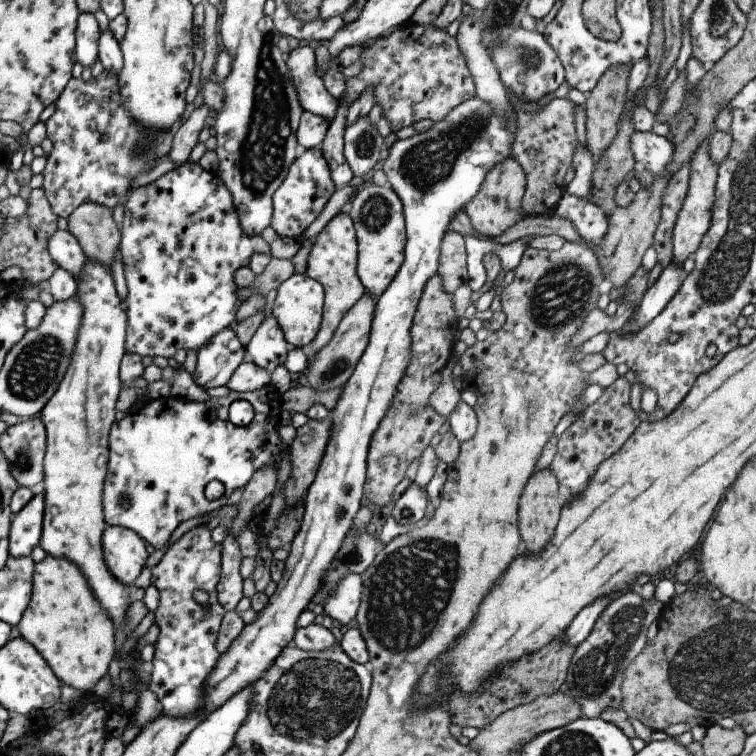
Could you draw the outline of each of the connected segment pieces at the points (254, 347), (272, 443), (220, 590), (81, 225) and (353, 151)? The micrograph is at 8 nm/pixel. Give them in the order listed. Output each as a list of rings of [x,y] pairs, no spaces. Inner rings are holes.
[[[271,314],[261,320],[251,340],[244,345],[244,352],[249,354],[251,362],[267,374],[271,374],[277,366],[283,364],[285,354],[291,349],[277,320]]]
[[[268,383],[259,388],[259,390],[242,392],[241,394],[229,391],[229,394],[225,394],[225,396],[210,397],[205,400],[205,402],[193,402],[193,400],[183,400],[171,396],[159,397],[151,400],[149,399],[147,402],[138,401],[132,411],[124,413],[120,420],[113,421],[112,427],[110,428],[108,434],[108,459],[106,464],[107,472],[104,476],[101,497],[105,524],[117,525],[132,530],[135,534],[137,534],[137,536],[140,536],[141,540],[144,540],[146,544],[153,546],[155,550],[163,550],[163,547],[165,547],[169,540],[171,532],[175,530],[176,526],[179,526],[179,524],[181,524],[181,522],[185,522],[185,520],[189,520],[189,518],[209,514],[209,512],[217,510],[217,508],[221,508],[221,506],[225,506],[225,504],[229,504],[229,494],[238,488],[244,487],[245,484],[249,482],[249,477],[253,474],[253,472],[255,472],[255,470],[259,470],[259,468],[263,468],[263,466],[273,466],[273,470],[275,470],[275,474],[277,474],[279,468],[278,464],[281,459],[283,457],[286,459],[290,458],[289,446],[285,446],[285,444],[279,440],[279,436],[277,436],[277,431],[280,427],[278,422],[280,400],[280,394],[275,390],[271,383]],[[233,400],[246,400],[249,404],[251,404],[251,408],[253,408],[253,418],[249,424],[246,424],[245,426],[233,426],[233,424],[229,422],[229,418],[227,418],[227,406],[229,406]],[[211,412],[215,414],[215,418],[213,418],[213,420],[209,420],[209,414],[211,414]],[[210,480],[220,481],[224,488],[223,493],[212,501],[206,500],[203,495],[203,488],[205,488],[207,482]]]
[[[227,530],[227,538],[220,544],[221,564],[215,588],[215,598],[224,612],[227,612],[233,611],[242,597],[242,579],[239,575],[239,563],[242,556],[236,538],[233,538],[230,530]]]
[[[85,202],[66,218],[67,230],[79,243],[87,259],[109,268],[119,253],[120,230],[105,206]]]
[[[367,114],[344,128],[343,156],[351,168],[352,176],[363,176],[379,166],[383,138]]]

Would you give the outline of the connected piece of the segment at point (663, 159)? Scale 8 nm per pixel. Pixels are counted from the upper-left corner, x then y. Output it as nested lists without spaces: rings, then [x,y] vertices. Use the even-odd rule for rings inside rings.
[[[634,131],[629,138],[629,148],[634,162],[642,164],[652,176],[665,172],[673,154],[673,144],[664,136],[655,135],[651,131]]]

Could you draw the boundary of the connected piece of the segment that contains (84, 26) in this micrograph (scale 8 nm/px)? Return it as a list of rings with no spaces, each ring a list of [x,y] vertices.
[[[79,12],[74,33],[74,53],[77,64],[83,68],[89,68],[98,59],[97,40],[100,34],[99,26],[97,26],[93,14]]]

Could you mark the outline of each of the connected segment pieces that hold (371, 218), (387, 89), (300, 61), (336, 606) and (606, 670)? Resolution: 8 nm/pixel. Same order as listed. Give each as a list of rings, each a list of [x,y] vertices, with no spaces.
[[[373,183],[356,191],[349,201],[351,209],[347,214],[355,231],[356,271],[359,282],[365,294],[377,300],[385,292],[385,288],[389,286],[389,282],[393,280],[403,262],[406,241],[403,207],[390,186],[375,186]]]
[[[413,22],[402,23],[395,32],[391,32],[385,38],[375,40],[371,46],[363,48],[359,52],[361,70],[357,76],[352,76],[345,82],[345,92],[340,96],[347,104],[355,102],[361,92],[365,92],[369,86],[373,86],[373,98],[375,104],[381,108],[381,116],[389,122],[389,128],[396,132],[403,126],[412,126],[421,118],[429,118],[433,122],[443,120],[455,106],[461,102],[473,98],[474,84],[469,76],[469,70],[464,66],[463,54],[459,52],[456,37],[451,37],[443,28],[435,28],[432,24],[415,24]]]
[[[309,46],[296,47],[288,54],[285,64],[301,108],[330,121],[335,116],[337,100],[325,90],[322,76],[315,72],[313,51]]]
[[[347,572],[339,580],[335,590],[323,600],[323,614],[337,620],[341,625],[354,626],[353,620],[360,603],[361,588],[360,575]]]
[[[638,591],[618,596],[616,599],[611,600],[611,602],[603,608],[603,612],[597,616],[597,620],[595,620],[587,638],[585,638],[581,644],[574,647],[564,681],[567,682],[568,686],[567,694],[577,702],[577,706],[581,708],[581,714],[583,714],[583,716],[587,718],[597,718],[599,714],[607,708],[620,708],[620,684],[625,668],[631,664],[635,656],[641,654],[641,650],[643,650],[643,646],[645,646],[647,641],[647,628],[653,620],[658,618],[661,608],[663,608],[661,602],[657,602],[654,598],[644,600],[641,598]]]

